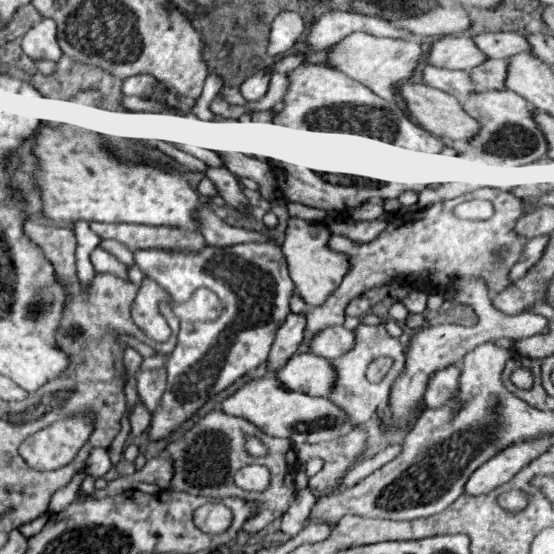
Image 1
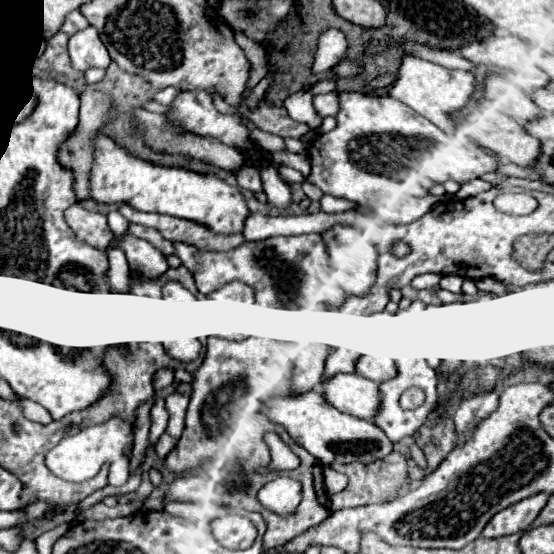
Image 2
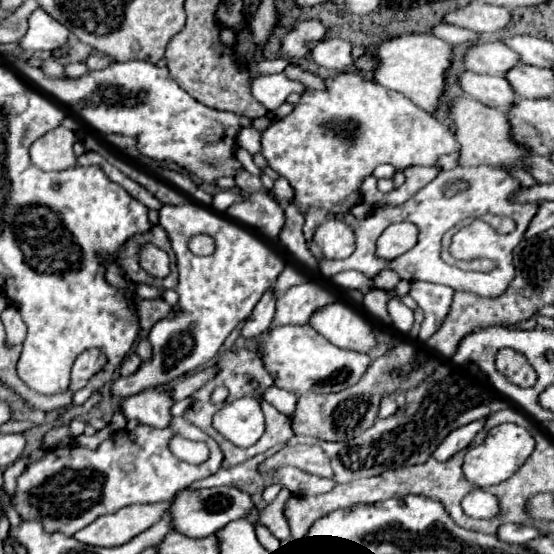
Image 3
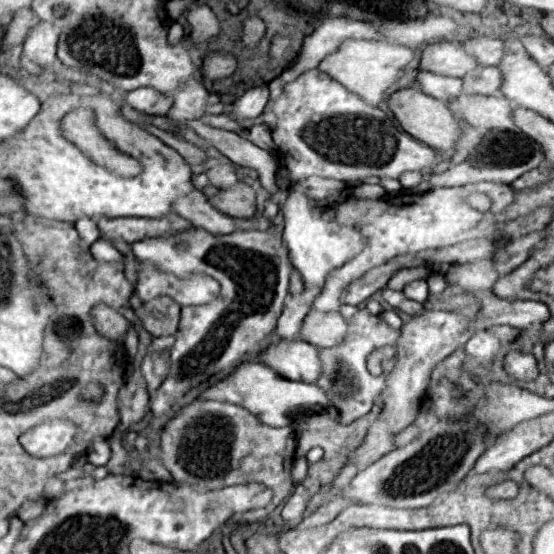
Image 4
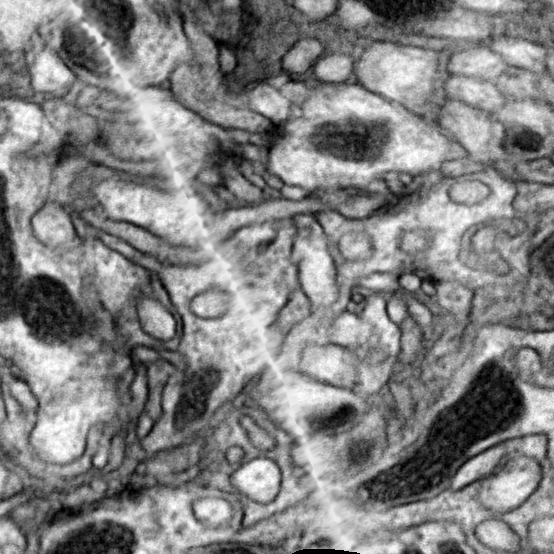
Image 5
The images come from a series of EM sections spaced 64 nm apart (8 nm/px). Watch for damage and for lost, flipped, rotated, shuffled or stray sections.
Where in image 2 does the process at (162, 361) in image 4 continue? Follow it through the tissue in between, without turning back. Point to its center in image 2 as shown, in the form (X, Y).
(177, 404)

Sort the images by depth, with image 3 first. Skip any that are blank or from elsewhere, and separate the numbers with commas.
3, 5, 2, 1, 4

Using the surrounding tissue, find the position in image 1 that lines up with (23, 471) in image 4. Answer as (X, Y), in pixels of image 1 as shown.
(22, 483)

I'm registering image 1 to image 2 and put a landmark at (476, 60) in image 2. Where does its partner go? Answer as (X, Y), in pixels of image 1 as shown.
(432, 33)

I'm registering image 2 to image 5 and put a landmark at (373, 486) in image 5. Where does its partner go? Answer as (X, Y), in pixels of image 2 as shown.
(400, 525)

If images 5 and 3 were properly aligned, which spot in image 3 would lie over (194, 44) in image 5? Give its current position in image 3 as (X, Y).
(193, 23)

